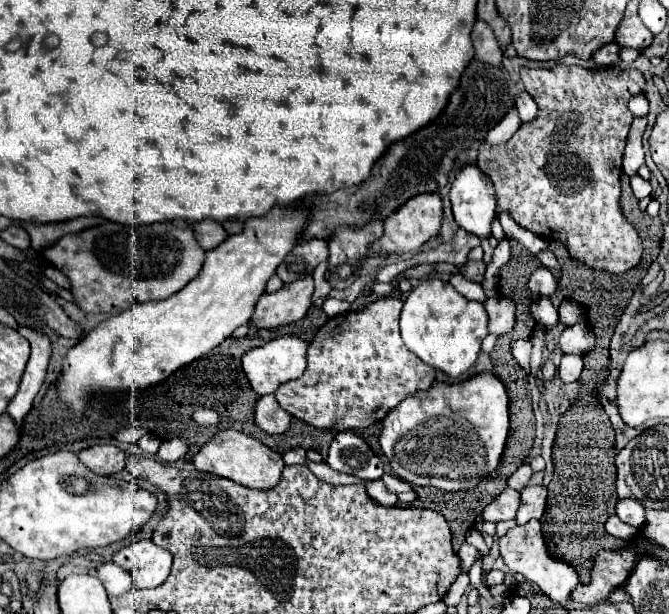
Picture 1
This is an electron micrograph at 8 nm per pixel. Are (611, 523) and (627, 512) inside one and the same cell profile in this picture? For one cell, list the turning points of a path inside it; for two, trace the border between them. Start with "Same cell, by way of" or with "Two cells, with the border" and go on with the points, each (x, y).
Two cells, with the border (615, 515), (618, 516), (618, 518), (620, 518), (620, 520), (622, 520), (622, 522), (625, 522), (627, 525), (635, 526), (636, 528), (640, 529)

